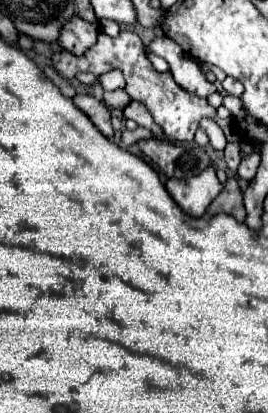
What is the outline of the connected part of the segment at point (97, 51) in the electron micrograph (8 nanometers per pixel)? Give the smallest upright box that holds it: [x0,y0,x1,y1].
[52,29,240,143]

